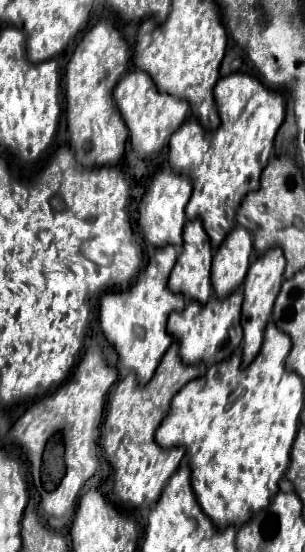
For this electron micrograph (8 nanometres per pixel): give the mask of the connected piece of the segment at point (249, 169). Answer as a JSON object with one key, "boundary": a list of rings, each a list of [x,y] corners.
{"boundary":[[[232,73],[218,79],[214,99],[220,113],[220,127],[208,131],[196,117],[188,119],[170,139],[168,161],[174,171],[184,173],[192,181],[194,191],[186,205],[186,217],[202,221],[216,249],[236,225],[234,217],[242,197],[260,185],[260,173],[268,163],[276,131],[284,121],[284,97],[264,87],[252,75]]]}

